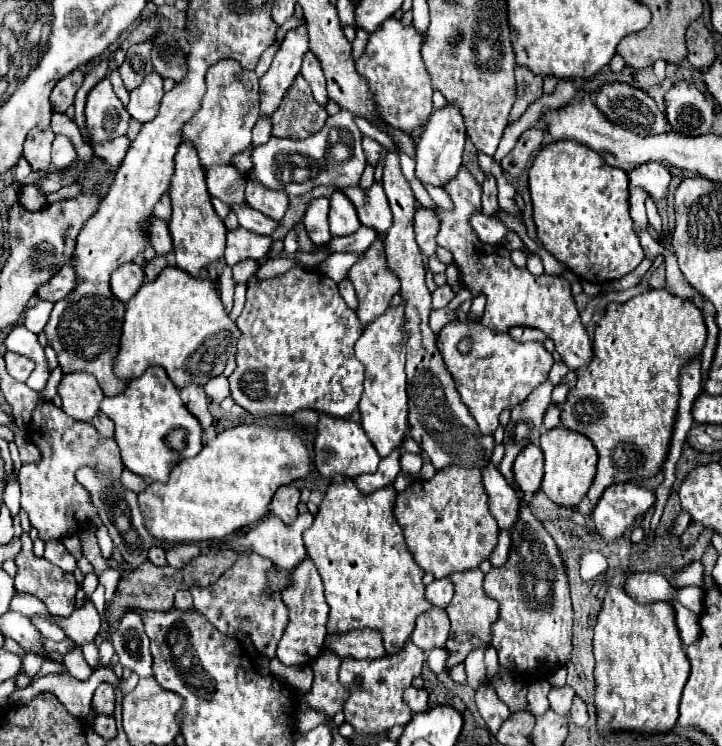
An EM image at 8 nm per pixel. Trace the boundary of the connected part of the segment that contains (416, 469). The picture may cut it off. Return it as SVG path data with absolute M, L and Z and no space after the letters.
M402 452L402 456L400 456L400 468L402 468L402 474L408 474L412 478L420 478L422 456L410 454L410 452Z

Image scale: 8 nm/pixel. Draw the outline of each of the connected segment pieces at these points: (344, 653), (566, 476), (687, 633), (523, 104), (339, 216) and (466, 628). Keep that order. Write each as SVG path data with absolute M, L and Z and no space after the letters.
M350 630L342 634L326 636L324 646L332 650L340 658L356 658L356 660L374 660L386 656L380 632L376 630Z
M552 428L546 430L540 436L538 444L544 452L544 478L542 478L542 492L558 506L562 508L576 508L580 500L586 496L594 474L596 474L596 462L598 454L592 442L580 434L572 434L572 430L564 428Z
M678 600L672 602L674 608L674 618L676 618L676 628L680 634L680 640L684 646L690 646L692 642L696 642L696 638L700 638L700 626L696 626L696 618L698 614L690 612L688 608L684 608Z
M516 66L516 82L518 82L518 94L510 110L508 124L516 122L524 114L524 110L542 96L542 76L528 74L528 70L524 70L522 66Z
M336 192L330 198L330 234L332 236L348 236L360 228L356 218L356 210L352 210L352 202L344 198L344 194Z
M480 568L476 570L466 570L466 572L454 572L448 576L454 584L454 598L450 600L450 604L446 606L446 614L450 618L450 636L448 642L444 644L444 648L448 650L448 660L446 660L446 672L450 668L454 668L456 664L462 664L466 660L466 656L476 650L476 648L488 648L490 646L490 626L496 622L498 618L498 600L490 598L484 588L482 588L482 580L484 574Z

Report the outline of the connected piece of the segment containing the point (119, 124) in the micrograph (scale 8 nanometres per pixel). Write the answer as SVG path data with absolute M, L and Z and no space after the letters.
M100 80L90 90L86 102L86 126L90 138L94 142L106 142L124 136L128 130L128 120L130 114L126 112L122 102L118 102L110 80Z

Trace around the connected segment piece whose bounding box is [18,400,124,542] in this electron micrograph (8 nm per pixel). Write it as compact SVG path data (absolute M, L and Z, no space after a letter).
M44 400L36 406L26 434L42 452L42 462L24 464L20 468L20 506L28 514L30 526L38 530L40 540L60 540L70 528L80 528L96 516L96 508L92 506L88 492L76 482L76 470L80 466L92 466L118 478L124 470L120 450L114 440L102 440L92 424L76 422L52 402Z

